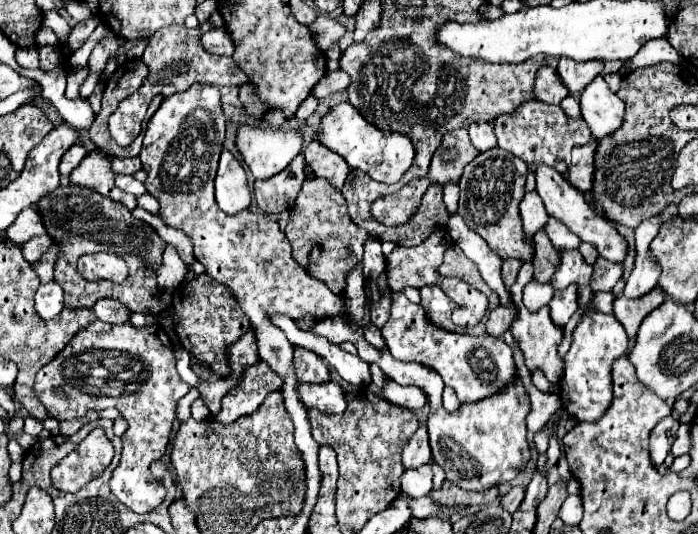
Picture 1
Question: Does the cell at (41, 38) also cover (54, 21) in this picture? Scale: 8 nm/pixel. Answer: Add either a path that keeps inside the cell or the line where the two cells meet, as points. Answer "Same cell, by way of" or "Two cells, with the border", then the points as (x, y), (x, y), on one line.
Two cells, with the border (44, 24), (48, 26), (50, 29), (52, 29), (54, 33), (56, 33), (56, 37), (58, 37), (57, 46)

